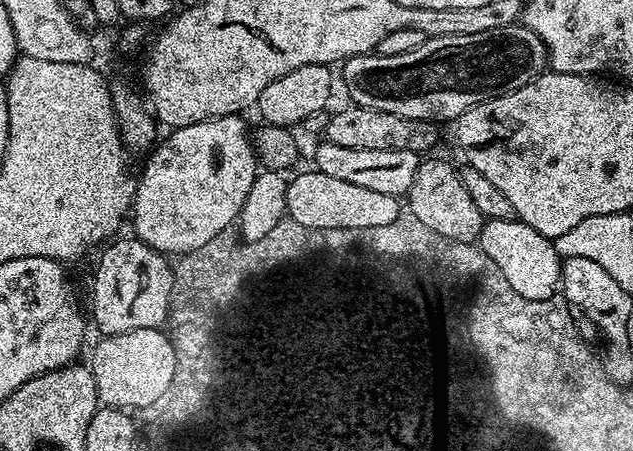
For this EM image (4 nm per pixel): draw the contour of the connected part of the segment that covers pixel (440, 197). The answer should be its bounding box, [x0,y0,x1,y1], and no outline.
[407,157,486,243]

